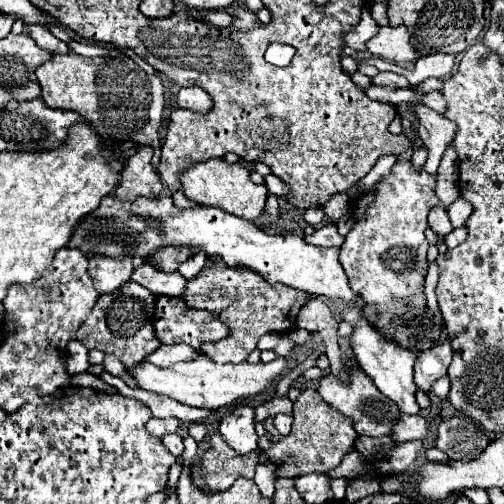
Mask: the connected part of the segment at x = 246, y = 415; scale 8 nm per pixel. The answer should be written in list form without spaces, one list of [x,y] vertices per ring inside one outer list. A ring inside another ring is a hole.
[[[240,405],[220,421],[220,433],[224,441],[240,455],[258,447],[258,435],[254,429],[254,407]]]

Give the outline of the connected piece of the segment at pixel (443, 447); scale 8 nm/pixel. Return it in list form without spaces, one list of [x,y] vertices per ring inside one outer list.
[[[450,417],[440,423],[436,447],[454,461],[476,459],[490,443],[486,433],[478,425],[460,417]]]

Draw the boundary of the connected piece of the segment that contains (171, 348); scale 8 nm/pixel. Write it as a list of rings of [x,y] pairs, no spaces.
[[[178,343],[178,345],[162,345],[160,349],[156,349],[150,357],[146,357],[144,361],[156,365],[156,367],[170,367],[178,361],[192,361],[200,355],[200,351],[192,349],[190,345]]]

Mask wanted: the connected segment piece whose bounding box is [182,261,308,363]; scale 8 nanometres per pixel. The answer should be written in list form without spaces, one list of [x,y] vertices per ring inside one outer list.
[[[206,261],[198,277],[186,283],[182,299],[192,309],[206,309],[214,313],[230,331],[224,341],[204,343],[200,345],[200,351],[216,363],[242,363],[256,349],[256,343],[262,335],[288,333],[292,327],[296,327],[296,315],[300,307],[306,305],[308,293],[284,287],[280,283],[272,285],[250,269],[236,271],[228,269],[224,261]]]

